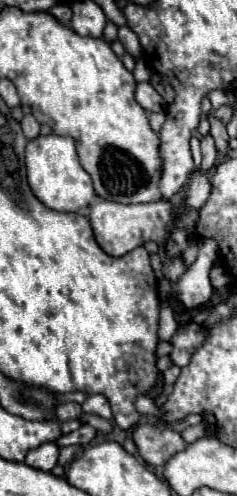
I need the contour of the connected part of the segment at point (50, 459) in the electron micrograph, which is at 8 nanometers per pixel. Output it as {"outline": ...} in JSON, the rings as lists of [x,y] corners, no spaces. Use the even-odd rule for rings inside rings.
{"outline":[[[45,442],[27,452],[25,464],[43,472],[51,472],[51,468],[57,464],[57,456],[59,456],[59,446],[55,442]]]}

